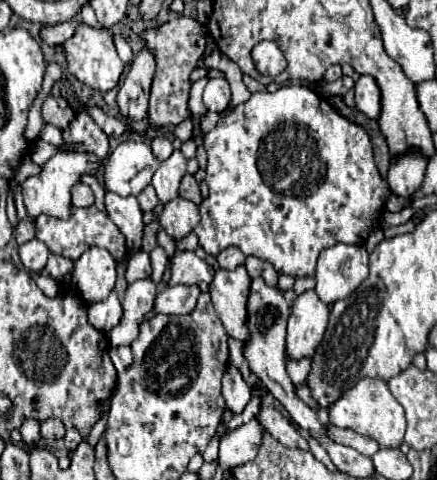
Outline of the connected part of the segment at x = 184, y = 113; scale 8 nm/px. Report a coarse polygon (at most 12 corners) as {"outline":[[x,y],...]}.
{"outline":[[175,17],[143,29],[157,69],[147,121],[171,133],[189,111],[205,27]]}

